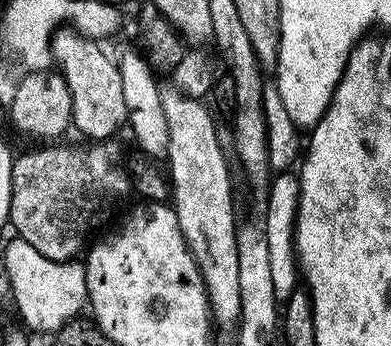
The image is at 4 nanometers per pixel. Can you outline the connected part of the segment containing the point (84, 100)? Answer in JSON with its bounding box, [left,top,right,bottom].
[51,26,127,142]

